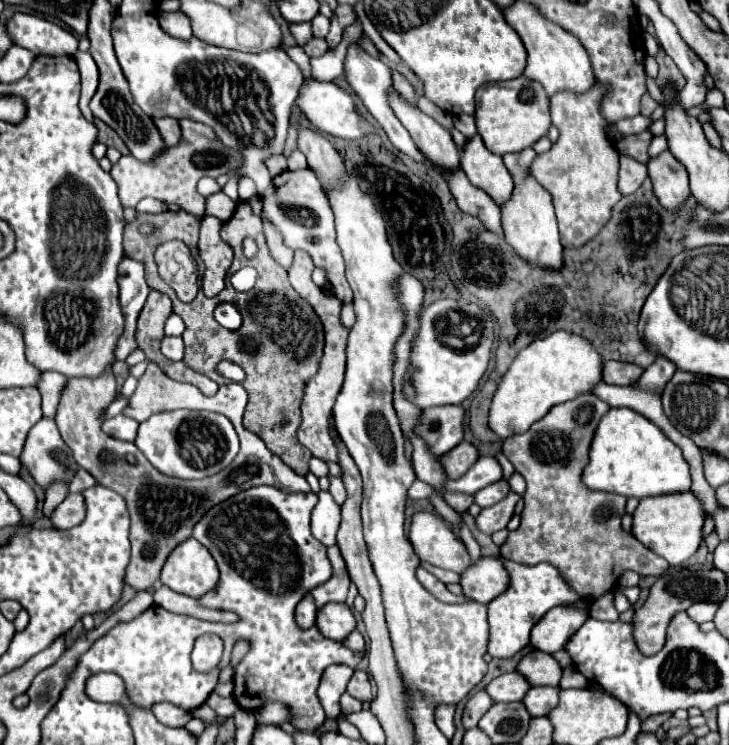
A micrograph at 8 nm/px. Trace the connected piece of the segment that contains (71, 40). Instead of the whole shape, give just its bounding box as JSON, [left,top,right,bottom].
[6,13,78,55]

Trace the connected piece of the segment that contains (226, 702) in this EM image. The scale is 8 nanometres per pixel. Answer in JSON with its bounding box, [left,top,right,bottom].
[206,693,238,715]

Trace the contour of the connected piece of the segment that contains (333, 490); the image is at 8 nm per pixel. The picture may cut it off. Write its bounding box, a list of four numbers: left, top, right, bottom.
[328,475,346,503]

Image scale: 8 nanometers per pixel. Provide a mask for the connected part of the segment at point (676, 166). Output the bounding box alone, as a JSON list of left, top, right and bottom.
[648,151,692,213]

